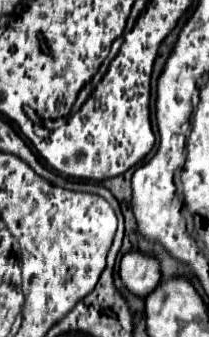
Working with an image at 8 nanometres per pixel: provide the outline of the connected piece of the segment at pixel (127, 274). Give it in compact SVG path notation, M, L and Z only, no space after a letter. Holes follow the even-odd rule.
M125 235L122 247L116 258L113 274L114 284L123 294L125 294L125 292L132 294L131 292L133 292L133 294L145 298L149 292L155 290L157 282L161 280L161 266L159 266L159 260L157 260L155 256L151 256L151 254L143 254L141 250L129 252L131 248L131 241L129 237ZM120 262L121 270L118 271ZM119 274L121 274L123 284L125 284L131 292L123 287Z

